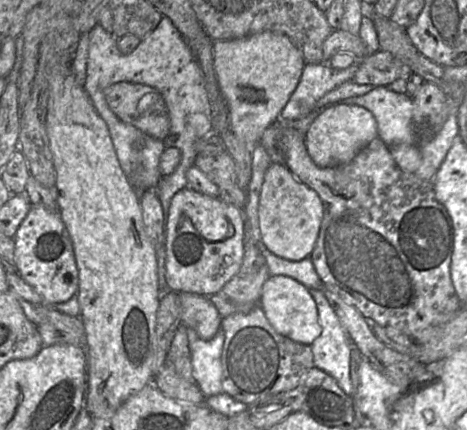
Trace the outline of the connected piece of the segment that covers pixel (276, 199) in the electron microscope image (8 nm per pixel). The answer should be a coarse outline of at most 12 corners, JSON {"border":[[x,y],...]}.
{"border":[[272,162],[259,200],[261,237],[300,261],[323,219],[318,194]]}

